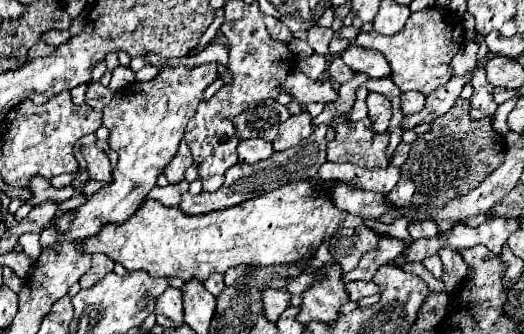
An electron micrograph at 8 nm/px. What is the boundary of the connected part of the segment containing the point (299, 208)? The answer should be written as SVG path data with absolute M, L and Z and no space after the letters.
M316 180L288 184L284 188L236 204L228 210L216 210L200 216L188 216L180 212L178 206L168 208L162 202L146 200L128 222L106 224L98 234L82 240L82 252L102 252L114 262L120 262L128 272L144 270L150 276L178 276L182 280L196 278L200 282L204 282L214 272L226 272L234 266L272 266L296 262L304 258L310 248L318 248L326 236L334 234L336 228L340 228L340 222L346 218L346 214L340 214L340 210L336 210L332 202L328 202L328 194L314 192L314 182Z

